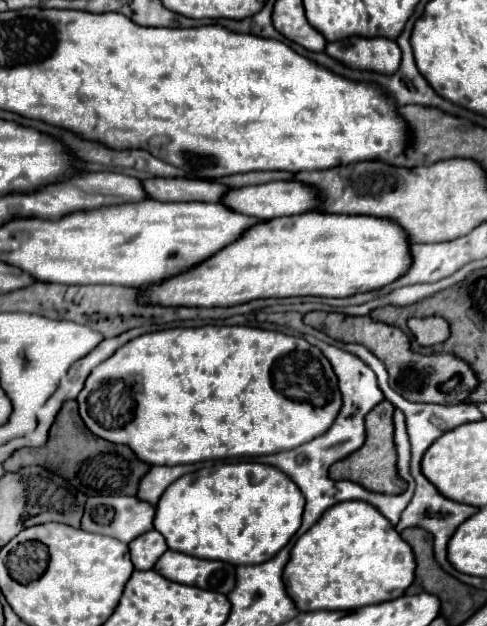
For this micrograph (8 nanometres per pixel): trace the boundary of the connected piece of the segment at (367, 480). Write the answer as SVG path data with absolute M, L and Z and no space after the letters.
M384 400L378 406L374 406L366 416L366 442L360 450L350 454L348 458L336 462L330 466L330 478L332 480L350 480L358 482L366 490L374 490L380 494L402 494L406 490L406 482L402 484L402 478L396 470L396 448L394 448L394 424L392 424L394 406Z

